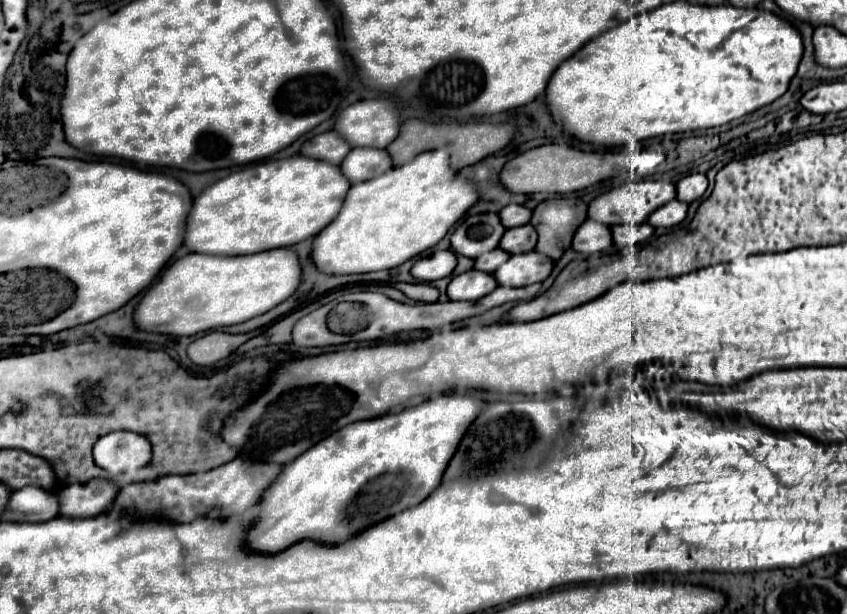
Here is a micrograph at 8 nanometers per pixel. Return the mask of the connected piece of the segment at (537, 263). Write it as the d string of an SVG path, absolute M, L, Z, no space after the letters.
M533 250L533 252L511 256L509 262L505 262L493 272L493 276L497 278L499 286L519 288L519 286L543 282L551 274L551 270L553 270L553 260Z

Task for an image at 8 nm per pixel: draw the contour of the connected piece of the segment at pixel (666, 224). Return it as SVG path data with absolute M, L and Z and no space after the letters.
M673 200L669 202L669 206L661 206L661 210L655 210L647 222L653 228L671 228L671 226L681 224L685 216L687 216L687 204Z

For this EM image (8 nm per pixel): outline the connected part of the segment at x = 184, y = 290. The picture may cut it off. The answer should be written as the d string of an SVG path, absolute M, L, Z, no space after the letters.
M275 248L251 256L187 254L175 260L165 274L143 294L133 322L143 332L195 336L209 328L223 328L269 312L287 300L299 286L299 262L291 250Z

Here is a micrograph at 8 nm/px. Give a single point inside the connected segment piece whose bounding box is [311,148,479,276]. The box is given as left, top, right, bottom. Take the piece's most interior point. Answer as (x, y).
(384, 222)

